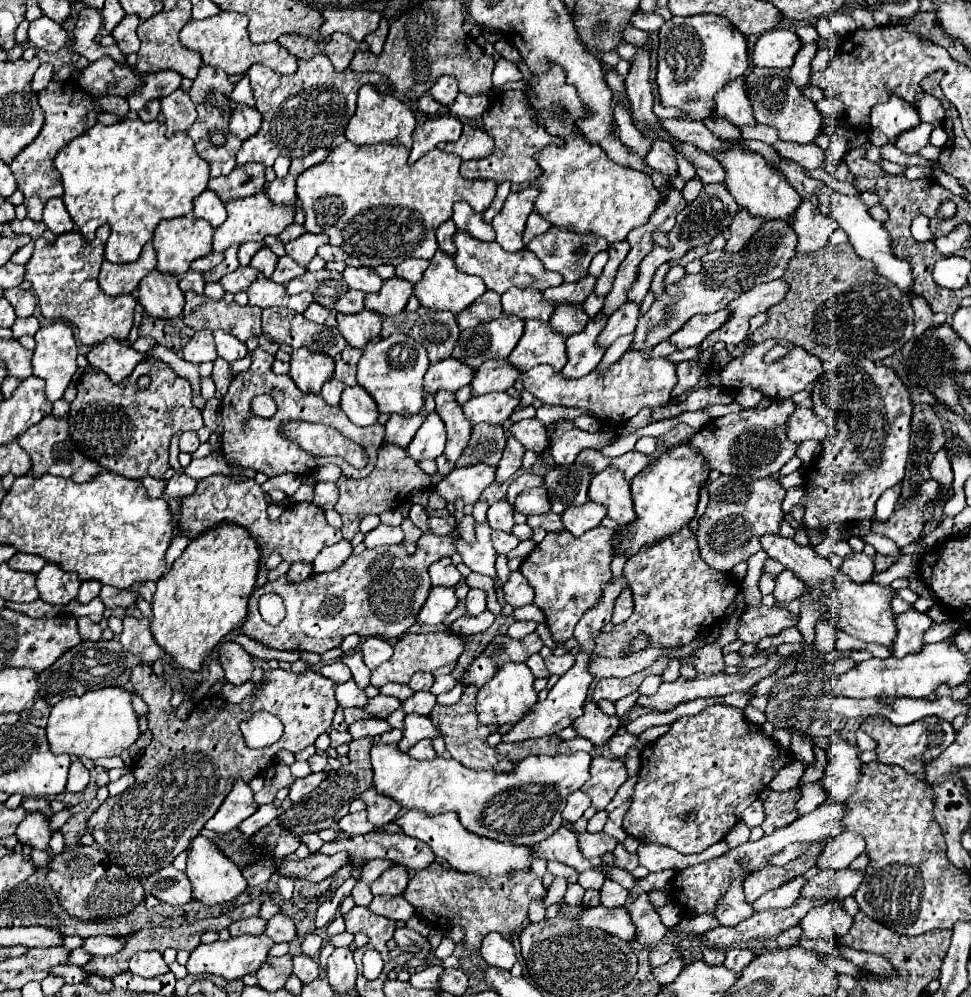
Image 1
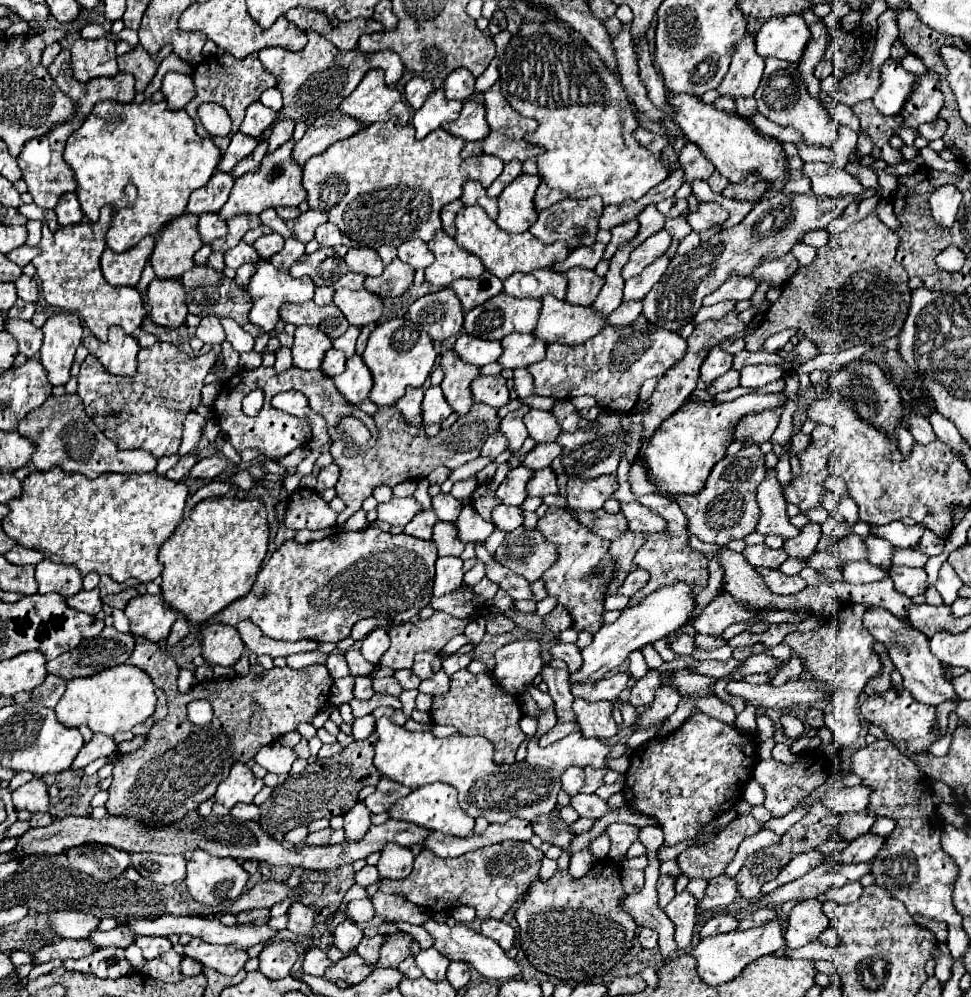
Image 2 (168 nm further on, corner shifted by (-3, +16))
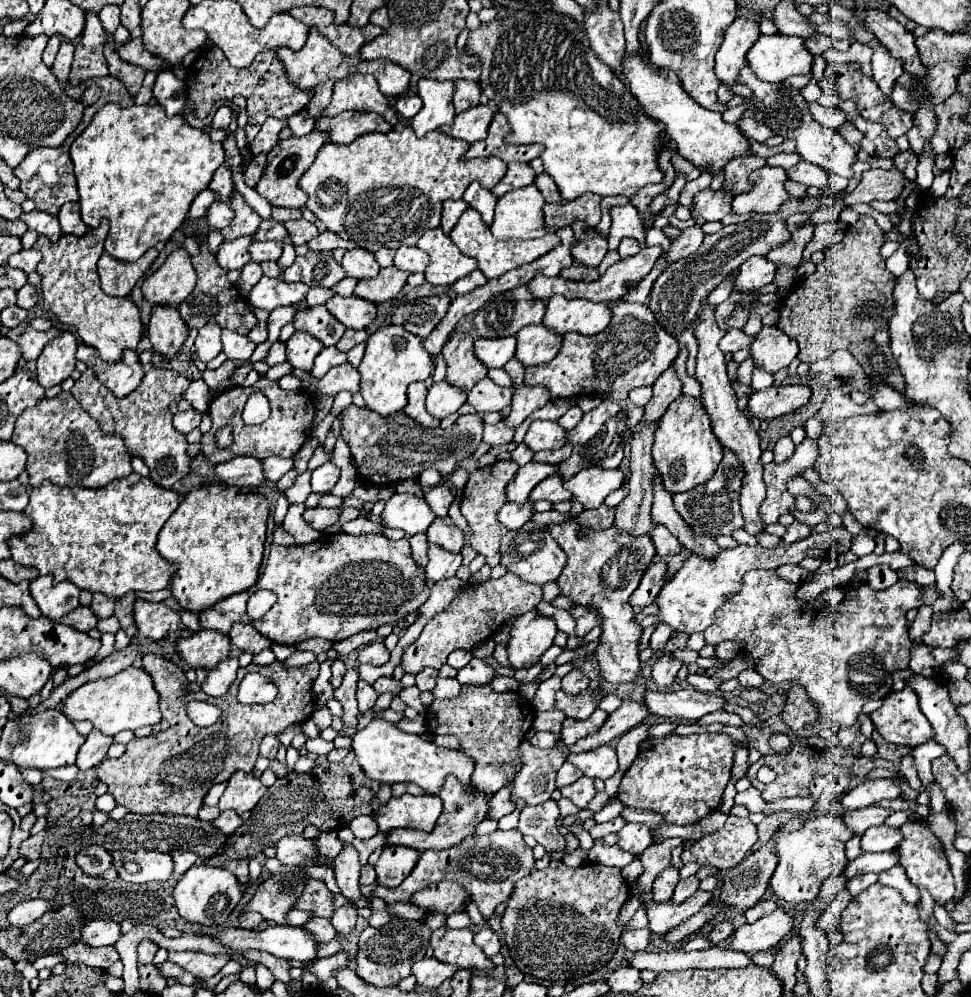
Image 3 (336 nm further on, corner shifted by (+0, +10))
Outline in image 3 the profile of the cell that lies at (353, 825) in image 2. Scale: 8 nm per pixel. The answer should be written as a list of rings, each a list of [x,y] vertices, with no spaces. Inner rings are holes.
[[[349,844],[343,846],[343,850],[335,858],[335,878],[337,886],[341,888],[343,896],[353,902],[357,908],[371,908],[371,902],[367,896],[361,894],[359,888],[359,860],[357,860],[357,850]]]

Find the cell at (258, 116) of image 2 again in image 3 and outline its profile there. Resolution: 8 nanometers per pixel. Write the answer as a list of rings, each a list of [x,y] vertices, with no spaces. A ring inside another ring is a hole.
[[[267,118],[267,122],[261,126],[259,134],[255,136],[251,144],[251,152],[257,156],[261,152],[269,152],[277,142],[279,142],[279,132],[287,126],[287,120],[275,120]]]

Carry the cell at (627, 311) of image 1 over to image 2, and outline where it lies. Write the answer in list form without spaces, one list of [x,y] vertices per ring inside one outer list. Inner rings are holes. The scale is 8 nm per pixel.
[[[660,256],[660,258],[654,260],[654,264],[650,264],[650,266],[640,274],[640,276],[634,276],[634,278],[626,280],[622,302],[642,300],[642,298],[650,292],[650,288],[660,280],[660,276],[664,274],[668,262],[670,262],[670,260],[668,260],[666,256]]]

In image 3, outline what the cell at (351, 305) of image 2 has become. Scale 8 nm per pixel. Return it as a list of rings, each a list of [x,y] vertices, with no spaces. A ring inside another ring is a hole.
[[[333,296],[331,300],[327,300],[325,306],[349,330],[363,330],[369,322],[373,322],[377,312],[373,302],[357,296],[349,296],[349,298]]]

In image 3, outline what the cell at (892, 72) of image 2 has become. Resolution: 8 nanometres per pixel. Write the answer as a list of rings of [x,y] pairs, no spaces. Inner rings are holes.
[[[875,46],[871,66],[873,66],[873,80],[879,84],[881,92],[889,96],[895,78],[899,78],[905,72],[903,62],[899,58],[893,58],[885,46]]]

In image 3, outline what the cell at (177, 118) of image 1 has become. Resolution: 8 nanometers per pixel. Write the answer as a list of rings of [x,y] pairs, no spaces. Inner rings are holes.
[[[161,70],[157,74],[155,86],[153,86],[153,96],[157,98],[157,102],[165,108],[165,112],[169,116],[181,114],[183,102],[185,102],[183,88],[185,88],[185,84],[181,80],[177,80],[171,70]]]

